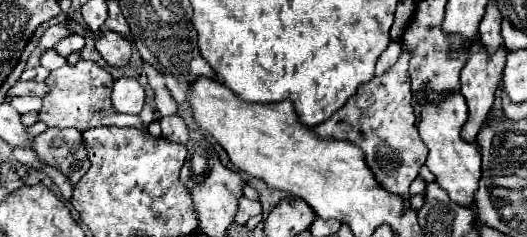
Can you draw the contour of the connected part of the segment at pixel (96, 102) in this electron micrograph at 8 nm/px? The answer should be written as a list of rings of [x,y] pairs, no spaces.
[[[78,61],[76,65],[64,65],[62,69],[52,71],[50,77],[46,79],[50,93],[42,99],[44,107],[38,113],[40,121],[44,121],[48,127],[58,127],[58,129],[76,127],[80,131],[100,125],[146,129],[148,125],[144,125],[138,115],[124,115],[112,107],[112,99],[110,99],[112,83],[114,83],[112,75],[106,69],[100,69],[92,61]]]

